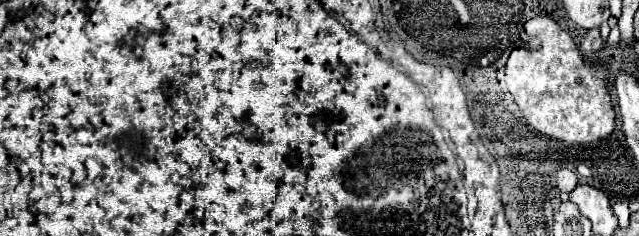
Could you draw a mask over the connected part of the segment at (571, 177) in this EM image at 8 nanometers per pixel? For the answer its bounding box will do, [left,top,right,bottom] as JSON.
[557,169,579,193]

